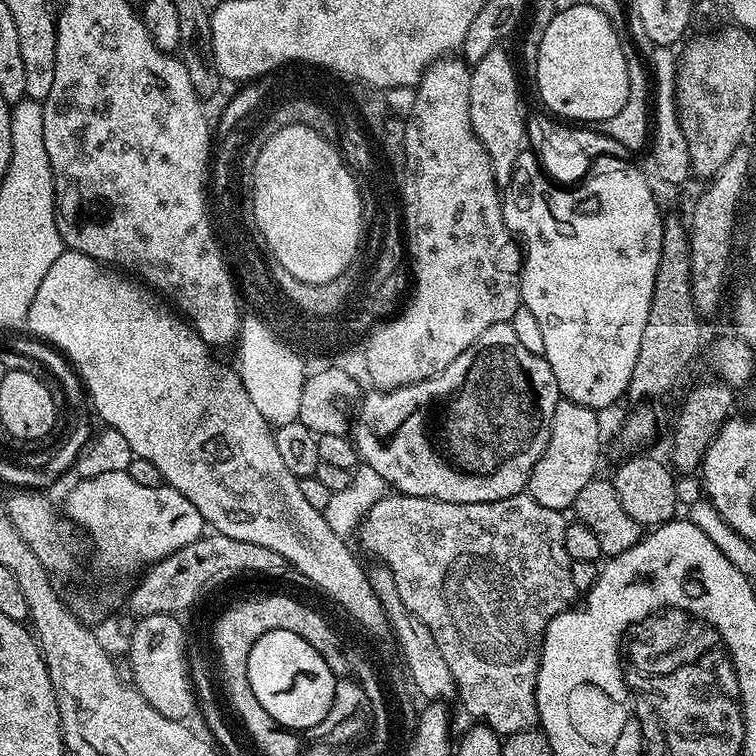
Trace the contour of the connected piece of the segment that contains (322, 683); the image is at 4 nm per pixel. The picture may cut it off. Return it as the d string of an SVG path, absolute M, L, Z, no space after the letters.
M288 629L262 634L250 650L248 677L260 705L284 728L313 728L326 718L324 708L332 700L332 675L322 654L306 638Z

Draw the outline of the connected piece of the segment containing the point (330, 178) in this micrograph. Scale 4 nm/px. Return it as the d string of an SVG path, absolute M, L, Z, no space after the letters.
M285 128L286 131L280 132L280 136L276 136L276 140L272 140L272 144L268 144L268 148L264 148L264 152L260 156L260 168L256 168L254 192L251 194L253 218L256 219L257 228L264 236L265 242L269 244L274 258L286 270L290 270L290 274L294 274L294 278L298 278L303 284L325 284L336 280L338 274L342 274L354 264L352 248L356 244L356 228L360 228L360 204L356 204L356 188L352 188L352 180L348 180L348 172L344 172L344 168L340 168L340 160L336 160L336 156L332 156L332 148L328 148L328 144L324 144L324 140L316 140L316 136L312 136L312 132L307 132L304 128Z

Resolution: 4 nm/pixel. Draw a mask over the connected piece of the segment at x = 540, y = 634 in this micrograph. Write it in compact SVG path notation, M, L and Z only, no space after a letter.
M385 494L378 502L374 502L374 506L364 516L364 521L360 523L358 536L364 539L364 544L380 559L383 567L390 570L390 574L394 578L394 586L398 586L398 598L402 598L402 602L406 606L406 610L410 610L420 618L422 622L426 622L426 626L430 630L430 634L434 634L434 642L438 642L438 650L442 650L442 658L446 658L446 666L450 666L450 674L454 674L454 682L456 683L456 696L460 704L473 717L473 721L485 724L490 730L494 730L501 738L510 734L518 734L522 730L530 730L537 727L540 723L540 715L538 714L538 706L536 705L536 679L538 678L538 670L540 669L540 648L544 645L544 632L559 612L565 612L568 608L573 607L574 598L577 599L578 593L574 582L570 579L570 566L572 559L566 554L566 526L569 521L566 519L564 512L558 510L550 510L550 506L542 506L542 502L534 502L534 498L527 494L519 496L511 496L510 498L502 498L498 502L478 502L477 504L455 504L454 502L446 502L445 500L435 500L434 498L426 498L425 496L405 496L403 494Z

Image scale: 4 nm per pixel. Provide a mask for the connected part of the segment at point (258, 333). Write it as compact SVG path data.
M248 322L244 328L241 361L244 375L240 380L246 386L246 392L253 399L254 406L261 411L268 424L277 428L298 419L298 398L302 384L300 364L256 322Z

